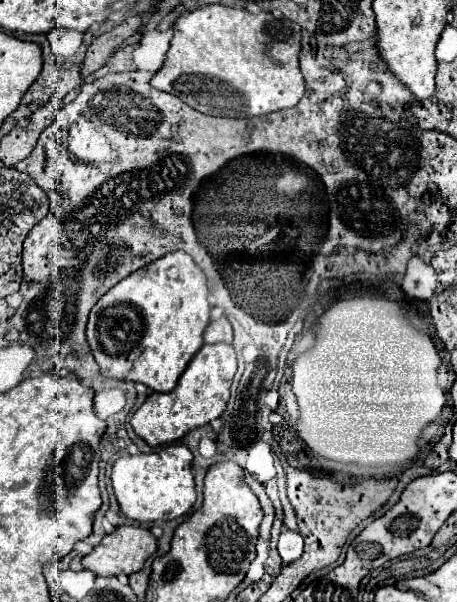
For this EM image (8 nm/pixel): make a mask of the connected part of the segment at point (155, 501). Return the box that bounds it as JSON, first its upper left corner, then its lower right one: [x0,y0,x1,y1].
[112,445,196,523]

